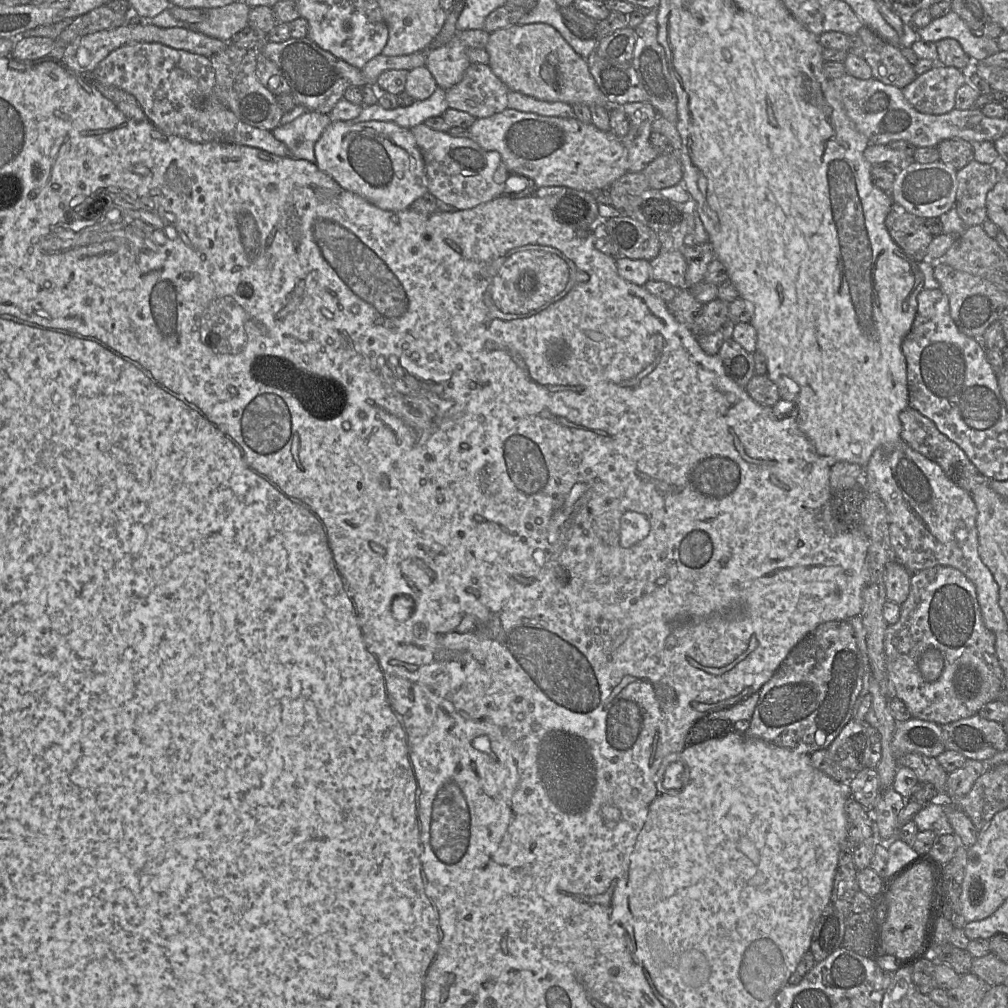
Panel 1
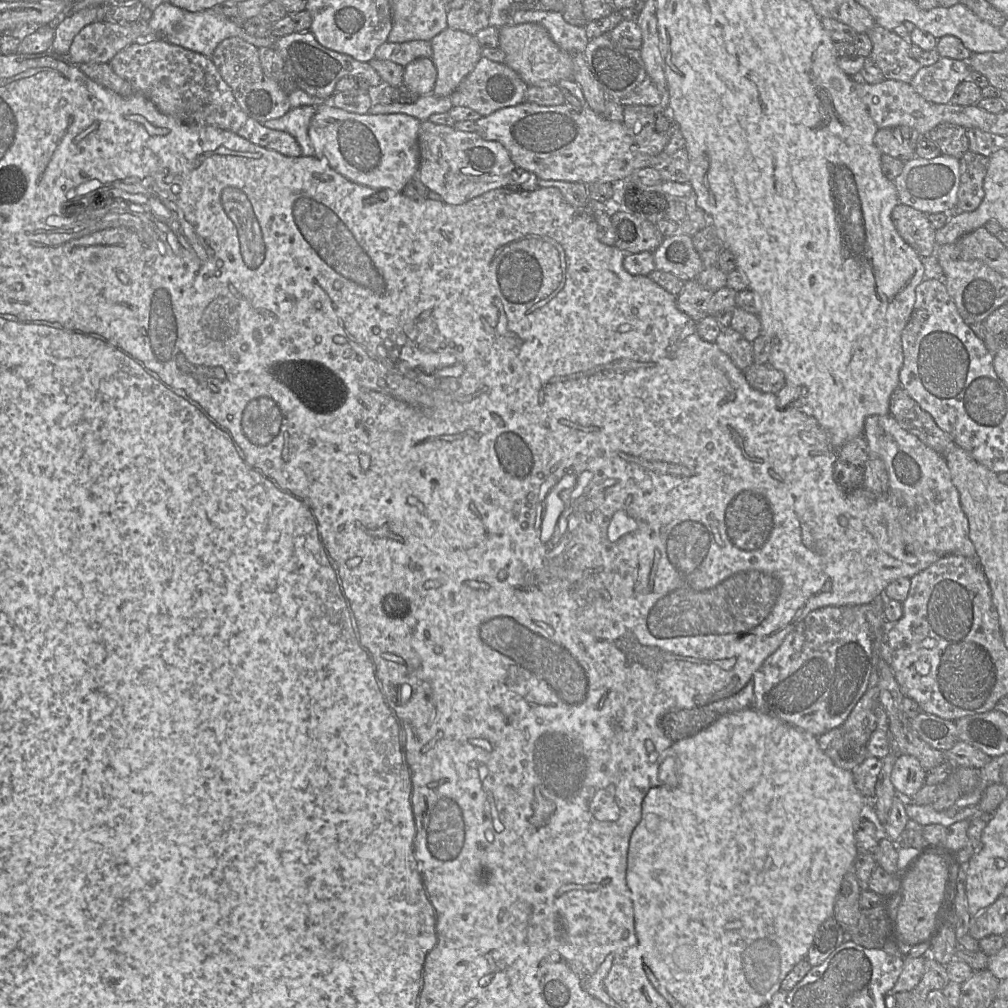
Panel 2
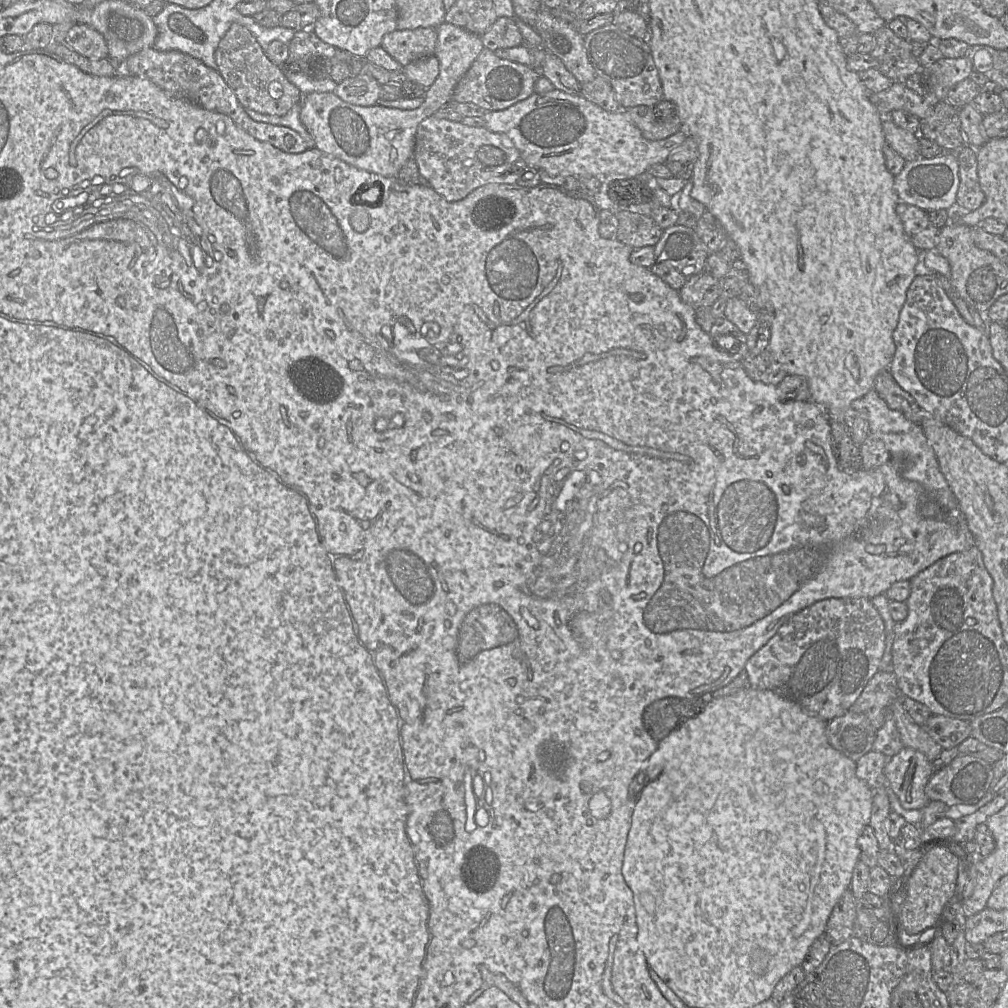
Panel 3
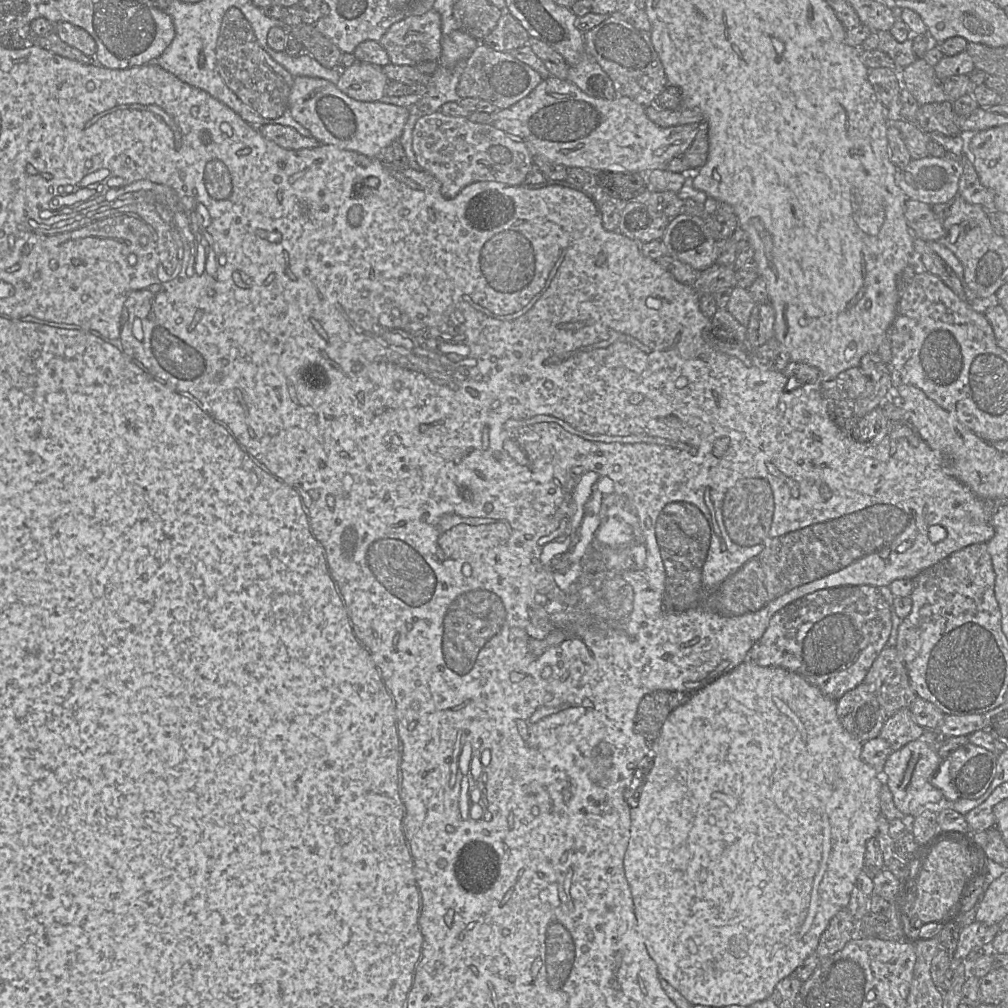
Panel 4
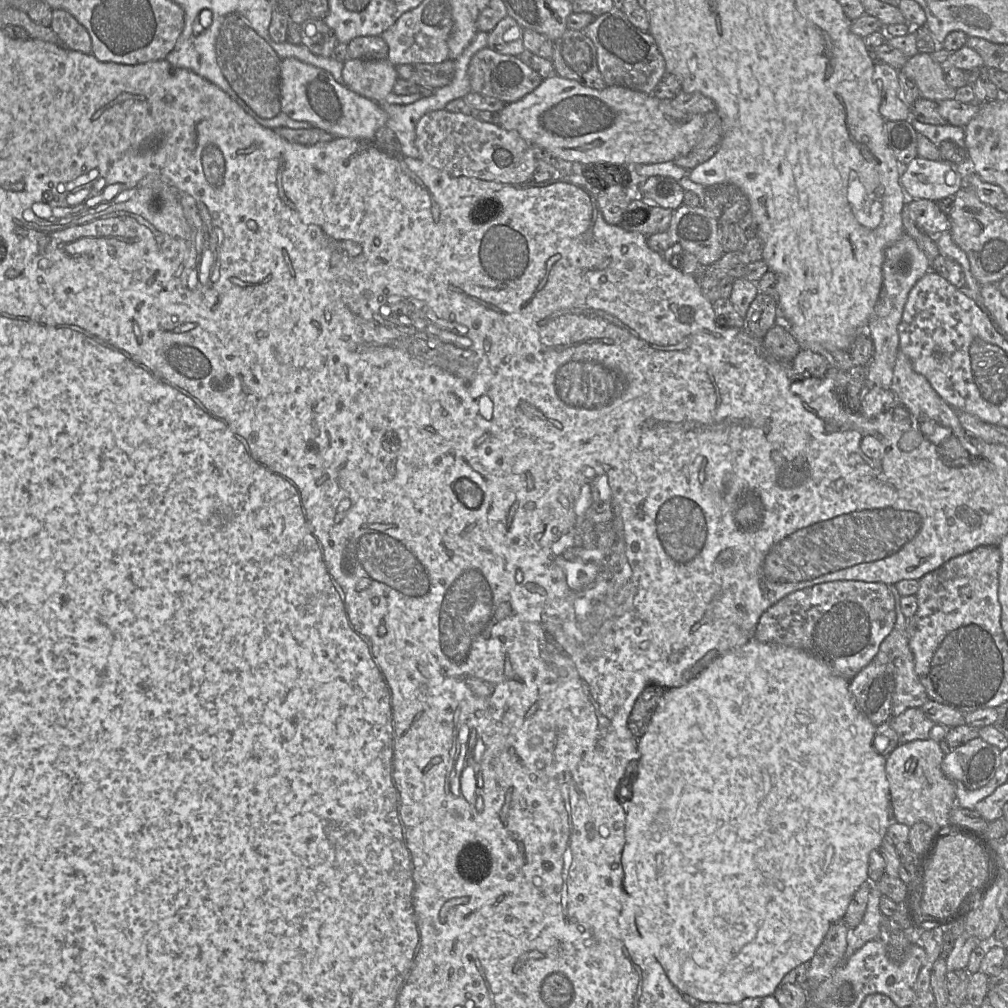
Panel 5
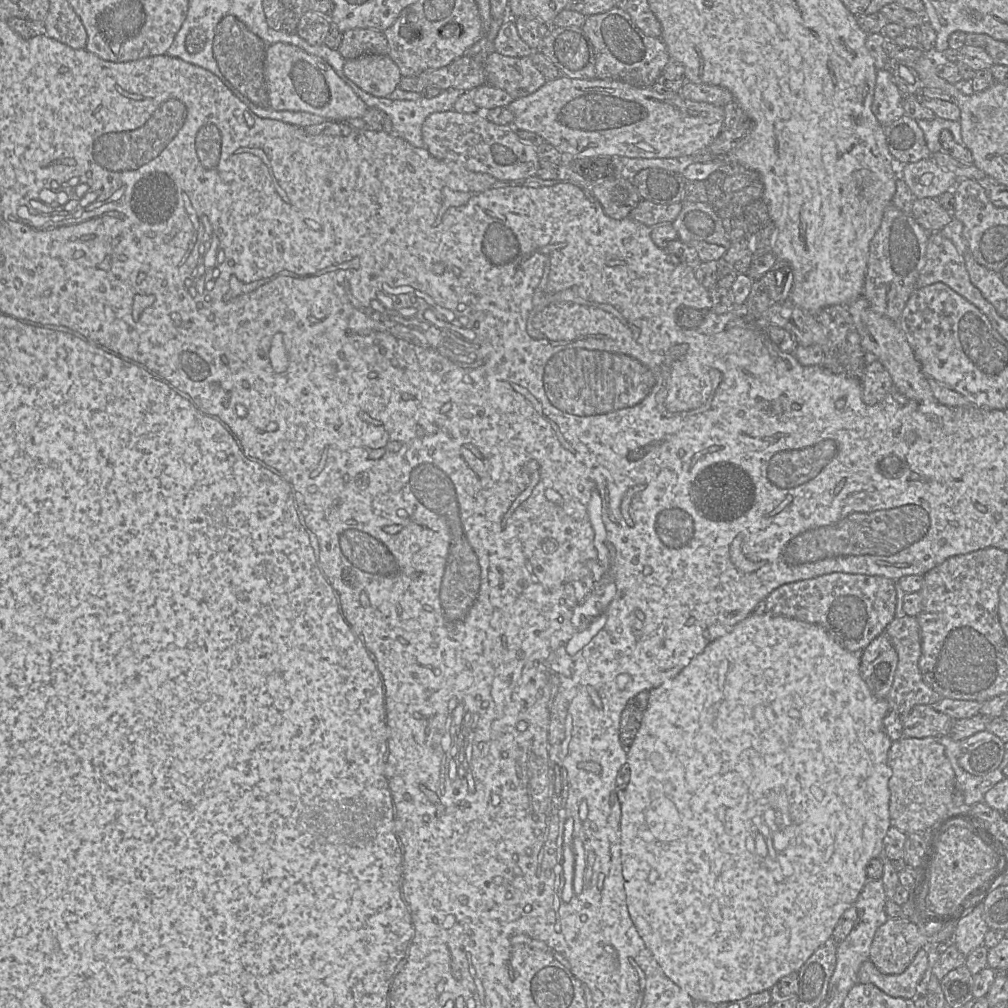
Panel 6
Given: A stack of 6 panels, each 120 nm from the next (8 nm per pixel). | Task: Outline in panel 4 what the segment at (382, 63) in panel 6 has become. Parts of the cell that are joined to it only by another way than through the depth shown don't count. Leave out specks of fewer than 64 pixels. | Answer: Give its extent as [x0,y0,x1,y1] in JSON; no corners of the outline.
[336,61,388,102]

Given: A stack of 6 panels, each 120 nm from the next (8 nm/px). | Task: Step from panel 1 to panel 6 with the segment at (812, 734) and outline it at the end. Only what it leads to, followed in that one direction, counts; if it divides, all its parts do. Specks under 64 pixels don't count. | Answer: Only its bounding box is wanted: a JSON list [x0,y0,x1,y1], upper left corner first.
[760,572,895,653]

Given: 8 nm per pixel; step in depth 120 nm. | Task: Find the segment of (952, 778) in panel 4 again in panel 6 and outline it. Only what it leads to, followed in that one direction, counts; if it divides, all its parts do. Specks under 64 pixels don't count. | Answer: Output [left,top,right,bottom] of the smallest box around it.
[958,730,1005,775]

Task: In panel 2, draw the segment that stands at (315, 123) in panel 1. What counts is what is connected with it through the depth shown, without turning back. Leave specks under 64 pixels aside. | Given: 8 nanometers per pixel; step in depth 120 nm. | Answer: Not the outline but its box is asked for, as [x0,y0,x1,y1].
[262,105,317,156]

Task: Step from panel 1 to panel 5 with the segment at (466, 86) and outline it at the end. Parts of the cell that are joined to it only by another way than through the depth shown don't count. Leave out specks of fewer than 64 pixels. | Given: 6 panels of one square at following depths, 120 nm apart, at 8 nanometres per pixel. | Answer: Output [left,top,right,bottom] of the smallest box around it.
[468,47,543,104]

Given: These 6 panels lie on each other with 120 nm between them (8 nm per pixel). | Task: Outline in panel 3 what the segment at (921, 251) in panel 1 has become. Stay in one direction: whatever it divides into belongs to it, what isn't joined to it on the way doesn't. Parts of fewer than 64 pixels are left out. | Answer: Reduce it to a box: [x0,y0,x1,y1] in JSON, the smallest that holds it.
[896,202,940,250]

